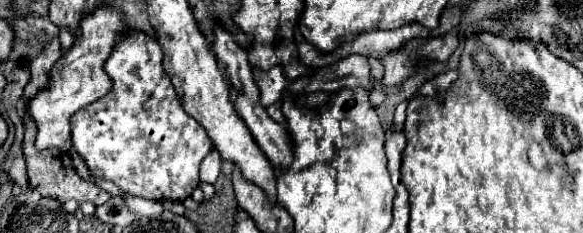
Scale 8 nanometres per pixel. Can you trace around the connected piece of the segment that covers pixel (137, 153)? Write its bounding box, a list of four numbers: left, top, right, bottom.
[69,27,213,201]

